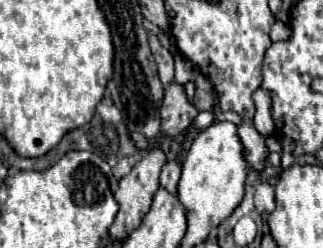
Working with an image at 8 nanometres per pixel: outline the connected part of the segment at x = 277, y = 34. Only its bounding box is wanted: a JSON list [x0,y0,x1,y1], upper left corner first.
[270,21,292,43]

